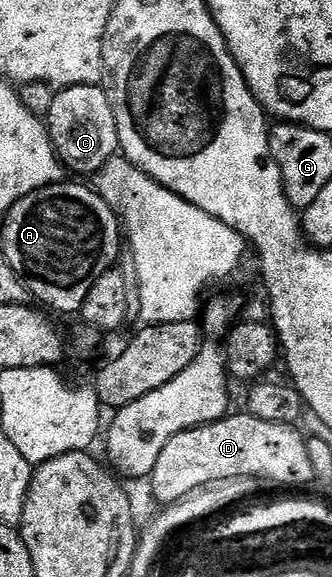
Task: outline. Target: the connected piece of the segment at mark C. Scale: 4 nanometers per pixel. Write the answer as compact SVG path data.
M103 86L65 87L56 91L54 105L46 120L48 136L56 157L69 172L95 176L117 154L120 138L114 121L114 109Z

